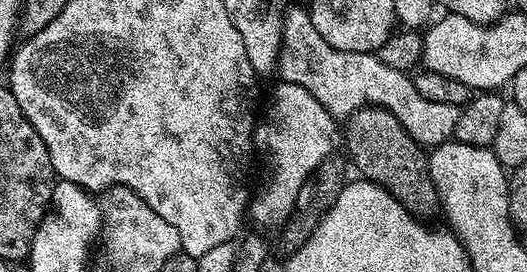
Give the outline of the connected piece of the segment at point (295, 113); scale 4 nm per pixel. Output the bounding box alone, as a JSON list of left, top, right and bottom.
[250,83,334,229]

